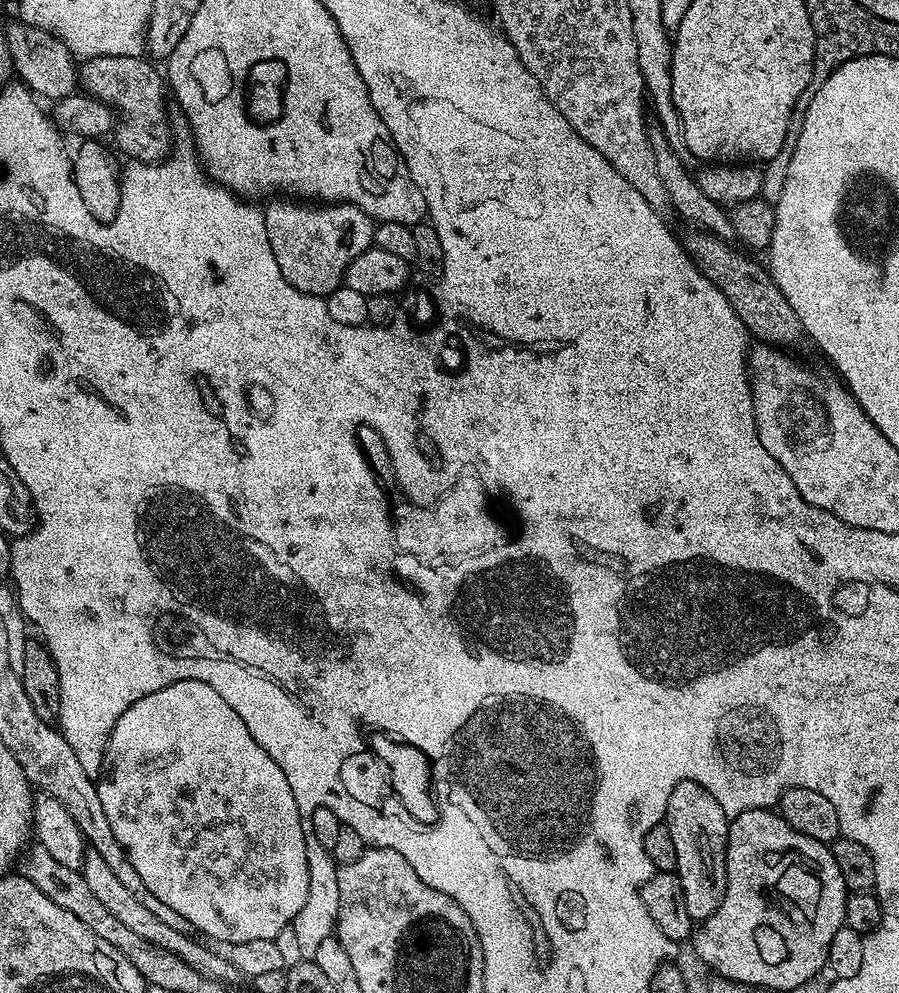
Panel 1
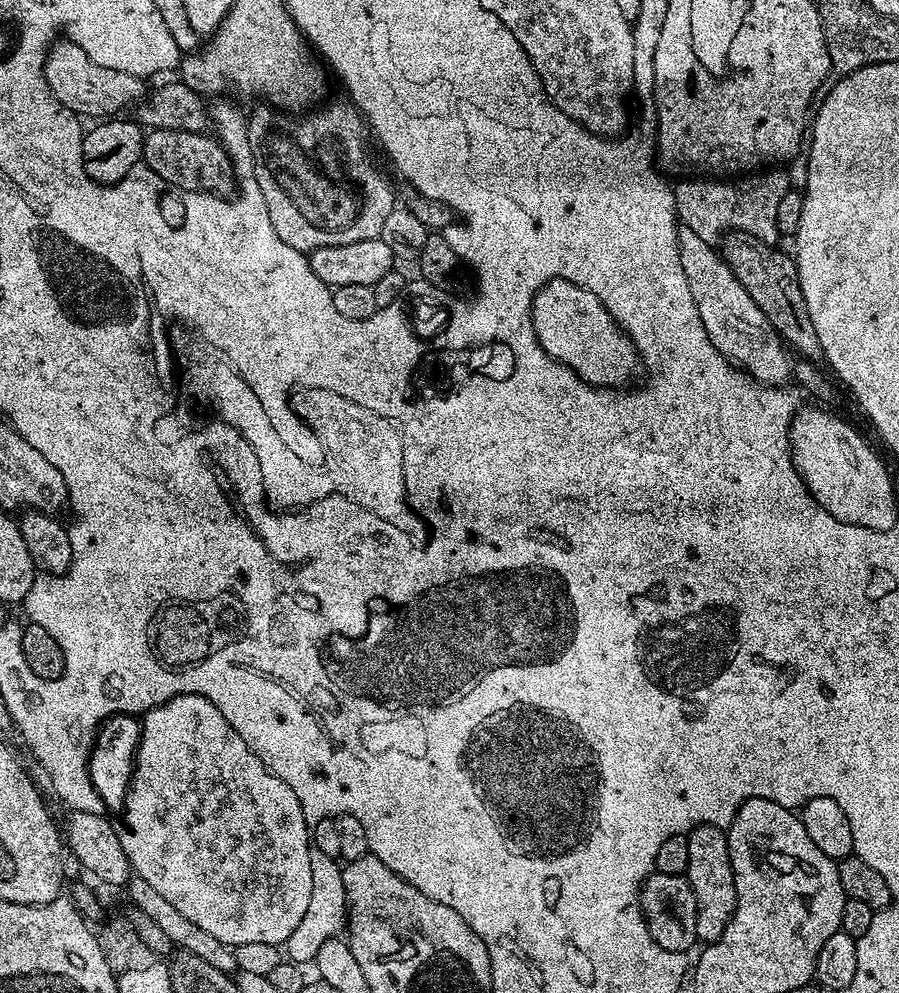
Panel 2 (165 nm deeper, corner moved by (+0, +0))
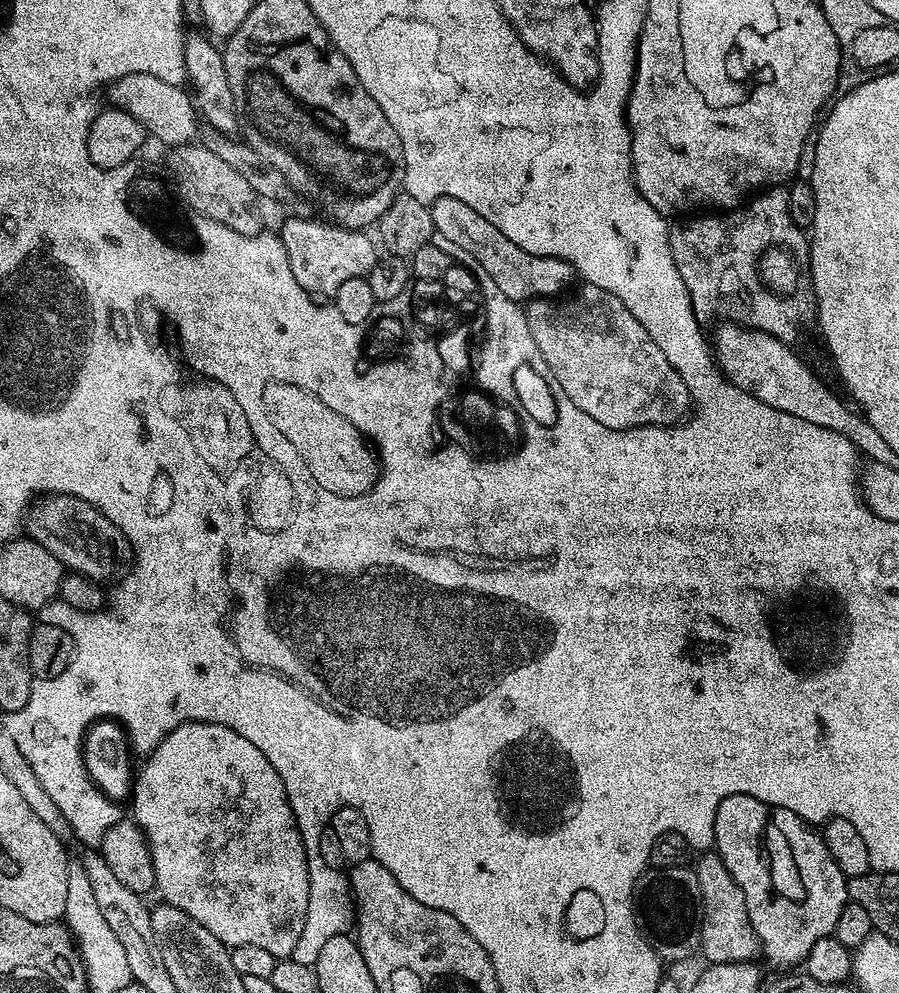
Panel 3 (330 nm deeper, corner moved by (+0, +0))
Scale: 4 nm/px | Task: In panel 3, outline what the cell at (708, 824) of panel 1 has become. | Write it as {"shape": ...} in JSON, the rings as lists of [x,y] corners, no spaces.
{"shape":[[[705,851],[701,856],[704,857],[694,864],[698,890],[704,899],[699,955],[704,955],[709,965],[746,964],[755,961],[755,956],[761,955],[760,939],[750,922],[750,910],[746,910],[746,894],[742,894],[742,886],[734,882],[734,874],[726,870],[726,862],[722,862],[715,851]]]}

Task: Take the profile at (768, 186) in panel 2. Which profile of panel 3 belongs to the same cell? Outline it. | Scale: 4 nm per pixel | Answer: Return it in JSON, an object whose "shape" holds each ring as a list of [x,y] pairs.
{"shape":[[[769,187],[767,190],[753,195],[743,206],[725,211],[723,214],[696,214],[691,218],[681,219],[680,222],[681,224],[677,228],[675,225],[668,234],[670,254],[674,258],[674,266],[678,266],[678,274],[682,274],[682,282],[686,282],[692,309],[701,325],[708,326],[711,320],[731,322],[746,328],[757,328],[759,332],[773,335],[774,338],[780,340],[795,342],[794,340],[800,336],[800,328],[806,327],[810,322],[813,323],[816,314],[816,295],[812,289],[812,271],[808,268],[810,240],[805,229],[800,228],[794,222],[794,218],[790,216],[790,198],[783,187]]]}

